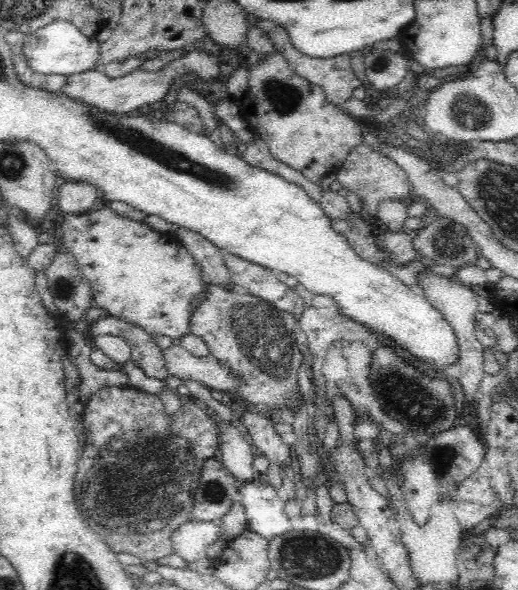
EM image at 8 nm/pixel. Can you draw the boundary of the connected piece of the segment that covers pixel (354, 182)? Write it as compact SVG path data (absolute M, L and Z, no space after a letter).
M363 141L348 153L345 162L335 170L335 173L343 188L355 192L361 198L362 207L359 213L368 223L373 223L377 218L377 206L380 200L399 200L406 204L413 197L412 184L405 171L393 159L376 152L372 146Z

